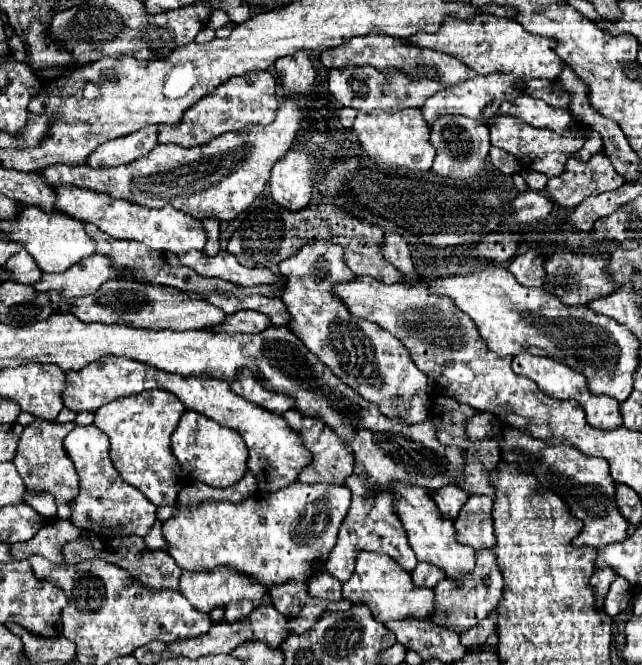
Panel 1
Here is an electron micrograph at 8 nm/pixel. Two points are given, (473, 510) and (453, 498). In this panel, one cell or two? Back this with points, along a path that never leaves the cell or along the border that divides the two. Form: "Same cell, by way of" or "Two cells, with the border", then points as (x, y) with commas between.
Two cells, with the border (454, 522), (456, 521), (456, 519), (458, 519), (460, 511), (462, 510), (462, 507), (466, 504), (466, 501), (468, 501), (469, 494)

